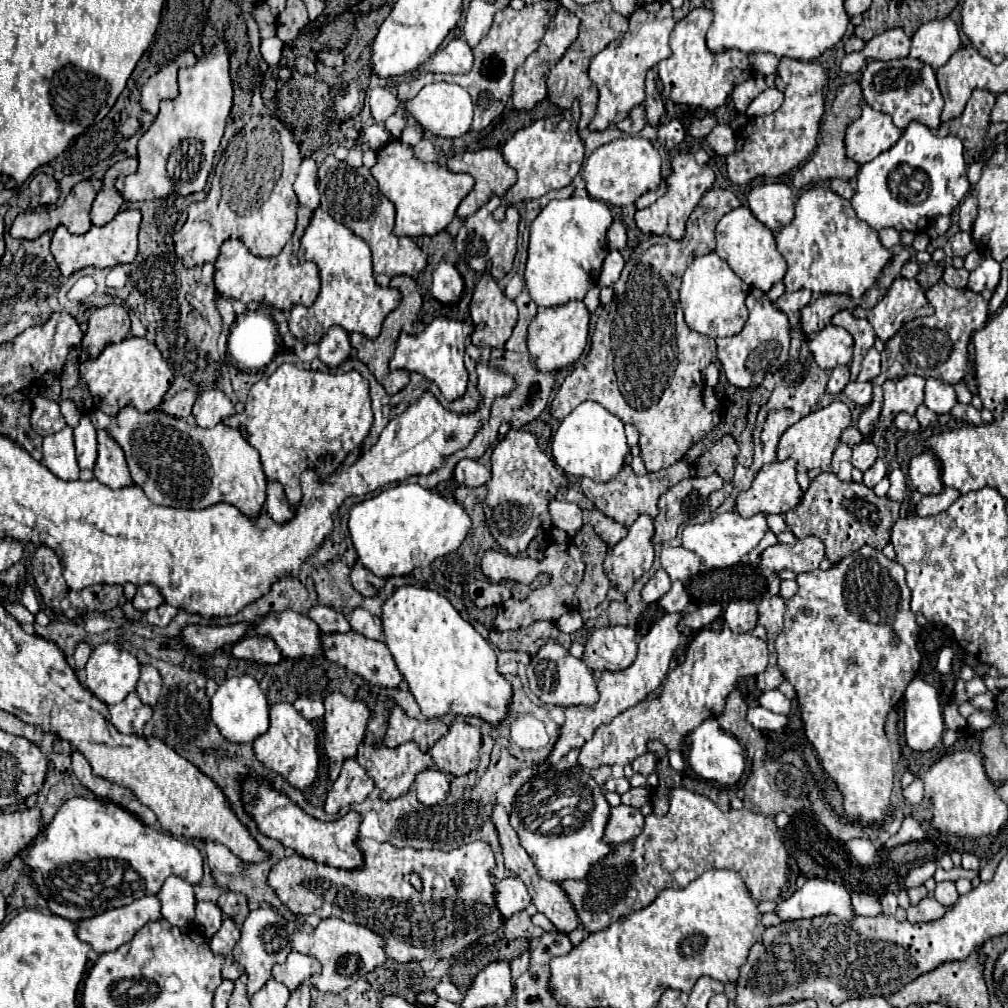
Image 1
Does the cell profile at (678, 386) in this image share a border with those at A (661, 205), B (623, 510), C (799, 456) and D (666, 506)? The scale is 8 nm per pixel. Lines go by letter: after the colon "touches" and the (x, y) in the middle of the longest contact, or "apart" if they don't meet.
A: touches (689, 217)
B: touches (665, 468)
C: apart
D: apart

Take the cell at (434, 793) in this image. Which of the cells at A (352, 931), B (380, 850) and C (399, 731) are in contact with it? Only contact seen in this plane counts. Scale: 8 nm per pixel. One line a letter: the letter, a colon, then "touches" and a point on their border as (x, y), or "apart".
A: apart
B: apart
C: apart

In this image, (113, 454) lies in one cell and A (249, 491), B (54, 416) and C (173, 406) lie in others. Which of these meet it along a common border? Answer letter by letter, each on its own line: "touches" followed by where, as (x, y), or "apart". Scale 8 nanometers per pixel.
A: touches (123, 454)
B: apart
C: apart

